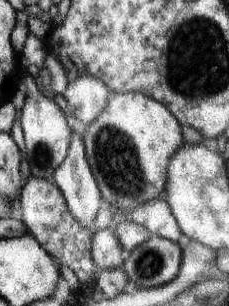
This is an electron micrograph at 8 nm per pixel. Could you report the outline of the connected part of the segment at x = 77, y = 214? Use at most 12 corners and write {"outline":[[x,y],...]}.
{"outline":[[71,134],[53,183],[70,214],[95,234],[104,200],[83,139]]}

